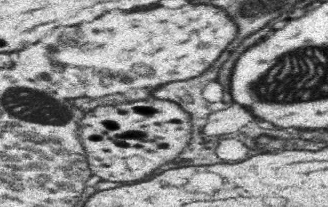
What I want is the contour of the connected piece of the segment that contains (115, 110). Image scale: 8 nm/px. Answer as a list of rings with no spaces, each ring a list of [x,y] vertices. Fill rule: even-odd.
[[[135,101],[119,107],[95,107],[79,123],[91,173],[103,181],[141,181],[188,147],[192,135],[189,112],[172,101]]]

